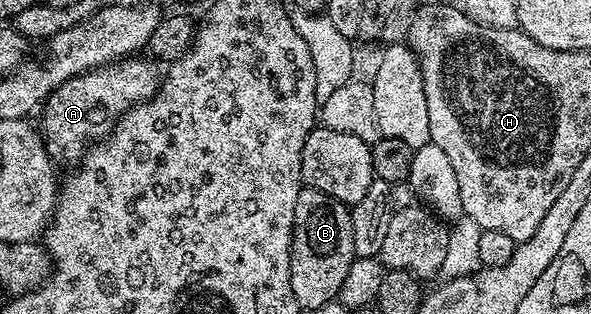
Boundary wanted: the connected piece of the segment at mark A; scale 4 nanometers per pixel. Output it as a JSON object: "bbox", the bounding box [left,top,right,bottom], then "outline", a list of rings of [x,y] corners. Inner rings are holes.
{"bbox":[40,57,160,164],"outline":[[[127,57],[74,75],[57,87],[40,108],[40,136],[51,160],[63,159],[71,164],[81,160],[91,144],[105,139],[114,130],[114,124],[124,112],[151,99],[158,92],[160,82],[160,71],[153,66],[157,67],[149,58]]]}

